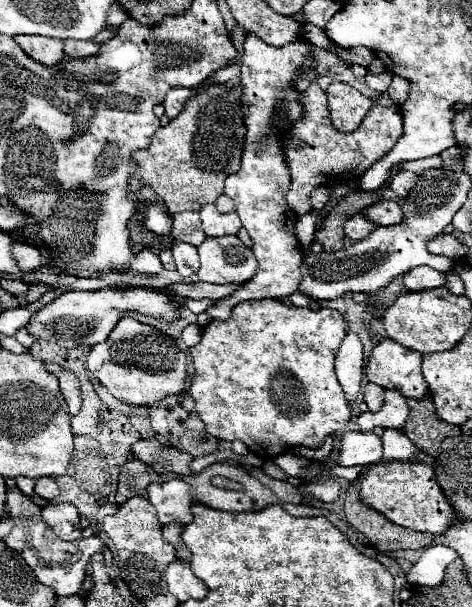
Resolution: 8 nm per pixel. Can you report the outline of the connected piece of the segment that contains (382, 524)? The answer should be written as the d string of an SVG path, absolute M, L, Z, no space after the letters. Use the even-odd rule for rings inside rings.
M358 478L354 482L350 482L350 486L346 490L344 512L346 512L346 520L358 532L362 532L378 552L388 554L388 552L396 552L396 550L404 550L404 548L428 548L428 546L432 546L434 534L406 530L406 528L390 522L386 516L382 516L374 508L362 504Z

